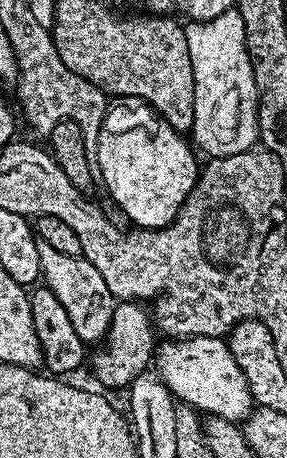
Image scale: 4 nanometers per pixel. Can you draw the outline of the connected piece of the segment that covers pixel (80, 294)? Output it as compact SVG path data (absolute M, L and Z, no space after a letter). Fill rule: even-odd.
M43 242L38 243L40 252L40 278L44 286L51 290L64 306L65 312L72 320L76 334L85 344L101 343L114 319L116 299L112 292L108 292L108 284L104 284L104 276L96 272L96 268L81 256L64 256L64 252L56 252L56 248Z

